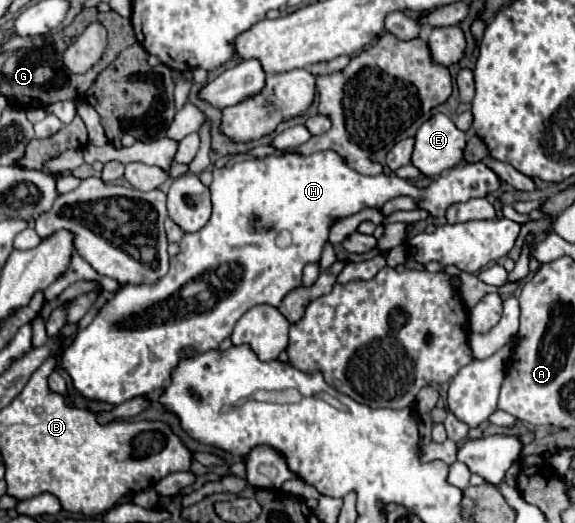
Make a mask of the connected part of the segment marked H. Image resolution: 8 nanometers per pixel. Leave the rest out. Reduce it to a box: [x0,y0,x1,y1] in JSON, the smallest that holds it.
[61,151,499,405]

